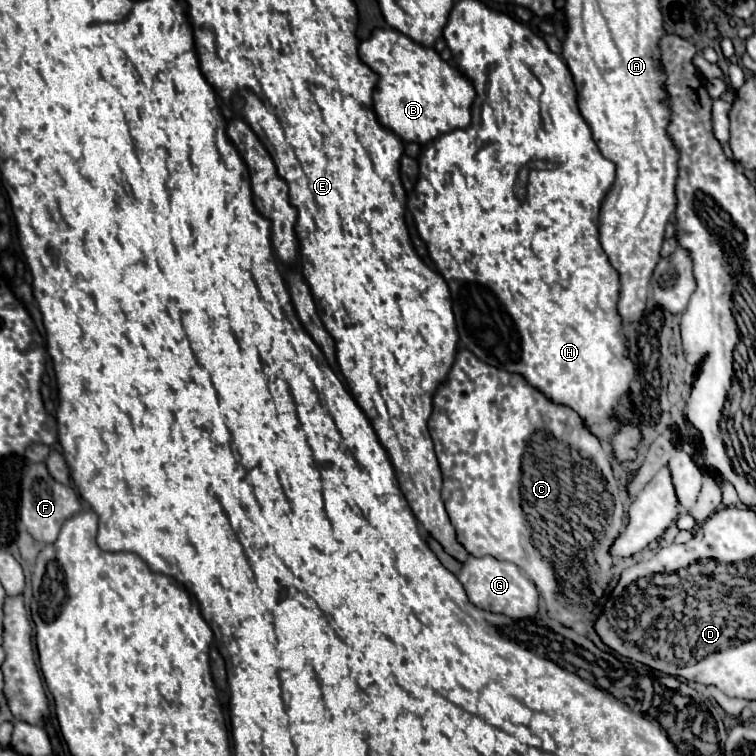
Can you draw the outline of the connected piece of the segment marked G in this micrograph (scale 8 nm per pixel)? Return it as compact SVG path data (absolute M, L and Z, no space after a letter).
M469 556L467 562L463 564L461 572L457 574L457 578L463 584L471 604L475 604L481 610L489 610L489 612L495 612L495 614L505 614L505 616L515 618L515 620L533 618L537 614L537 600L539 600L537 588L511 562L501 562L493 556L483 556L483 558Z

